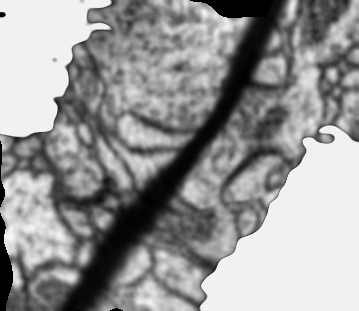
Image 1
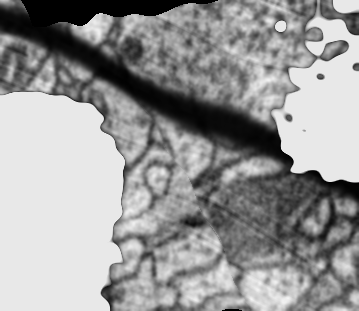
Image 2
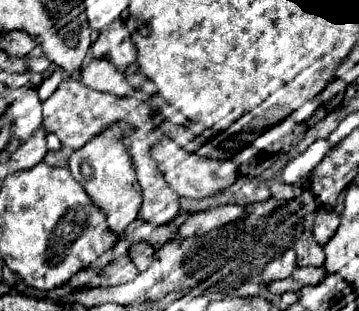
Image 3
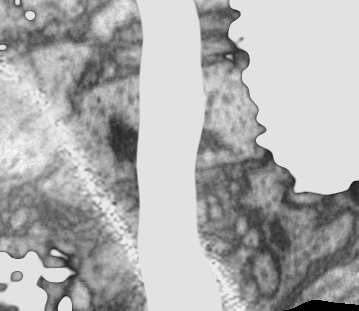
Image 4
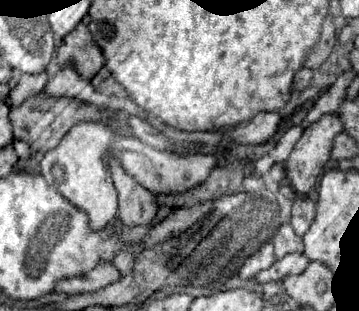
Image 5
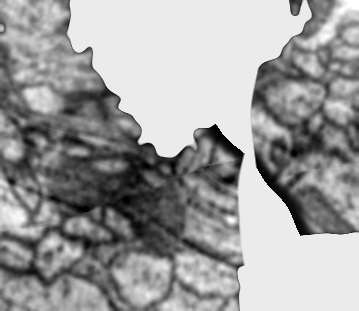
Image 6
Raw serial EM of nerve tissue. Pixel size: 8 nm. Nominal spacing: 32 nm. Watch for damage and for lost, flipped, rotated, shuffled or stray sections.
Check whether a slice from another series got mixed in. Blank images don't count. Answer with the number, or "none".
4

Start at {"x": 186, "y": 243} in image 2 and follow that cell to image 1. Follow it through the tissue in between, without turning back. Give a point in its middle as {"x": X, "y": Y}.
{"x": 195, "y": 282}

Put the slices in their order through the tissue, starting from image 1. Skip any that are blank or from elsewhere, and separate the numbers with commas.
1, 2, 3, 5, 6

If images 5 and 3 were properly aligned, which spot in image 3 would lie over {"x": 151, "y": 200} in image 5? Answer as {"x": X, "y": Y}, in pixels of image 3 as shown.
{"x": 176, "y": 200}

